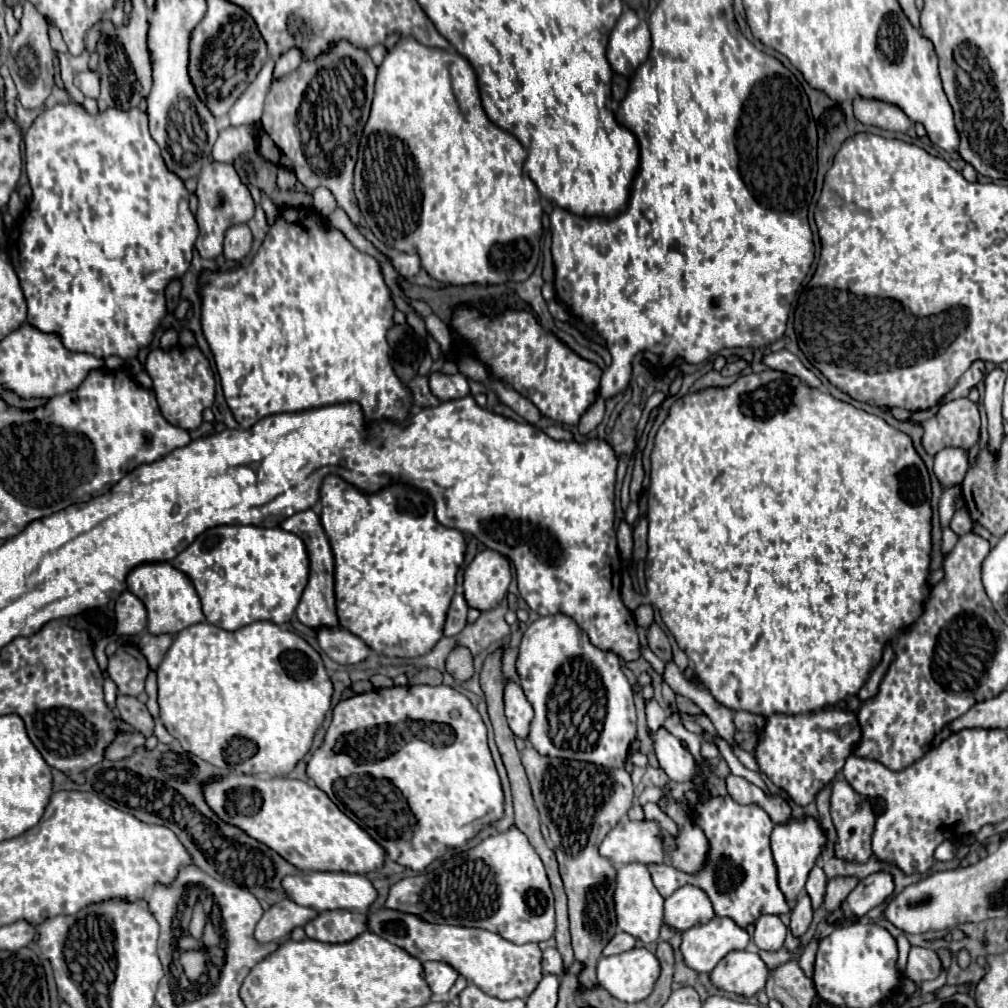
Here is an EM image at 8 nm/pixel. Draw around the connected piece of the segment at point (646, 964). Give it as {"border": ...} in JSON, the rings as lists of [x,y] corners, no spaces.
{"border":[[[634,947],[630,951],[612,955],[612,957],[602,957],[596,967],[598,983],[616,999],[626,1001],[626,1003],[638,1003],[646,999],[654,991],[654,983],[660,977],[660,961],[656,959],[654,953],[642,947]]]}

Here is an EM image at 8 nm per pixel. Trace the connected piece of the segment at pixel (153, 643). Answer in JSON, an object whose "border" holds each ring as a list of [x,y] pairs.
{"border":[[[150,633],[142,635],[140,649],[152,671],[156,671],[158,665],[162,663],[162,657],[166,655],[166,649],[170,649],[172,639],[174,639],[172,635],[150,635]]]}

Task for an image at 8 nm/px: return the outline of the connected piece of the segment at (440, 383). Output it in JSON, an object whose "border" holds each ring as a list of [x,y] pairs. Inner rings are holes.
{"border":[[[442,371],[430,373],[430,391],[440,399],[440,401],[450,401],[450,399],[460,399],[470,393],[468,381],[464,375],[446,375]]]}

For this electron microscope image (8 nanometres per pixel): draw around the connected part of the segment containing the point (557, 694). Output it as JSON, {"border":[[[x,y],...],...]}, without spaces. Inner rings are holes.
{"border":[[[556,613],[554,617],[540,617],[528,625],[522,635],[516,671],[520,677],[520,687],[534,707],[528,741],[540,755],[590,761],[604,767],[624,767],[630,743],[636,737],[636,709],[632,687],[620,669],[620,659],[616,653],[590,645],[590,639],[582,633],[582,629],[578,629],[574,619],[564,613]]]}

